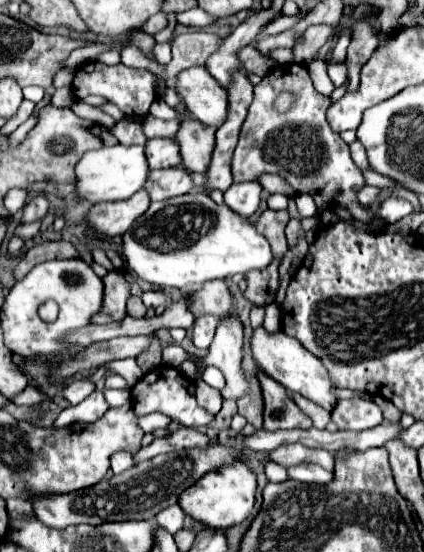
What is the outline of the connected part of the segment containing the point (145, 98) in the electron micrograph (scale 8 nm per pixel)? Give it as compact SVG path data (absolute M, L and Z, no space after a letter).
M89 62L77 70L71 88L73 88L75 98L85 98L89 94L101 96L101 98L113 102L129 118L147 116L151 102L157 98L157 94L153 90L153 74L149 70L135 70L135 68L125 66L125 64L105 66L101 62Z

